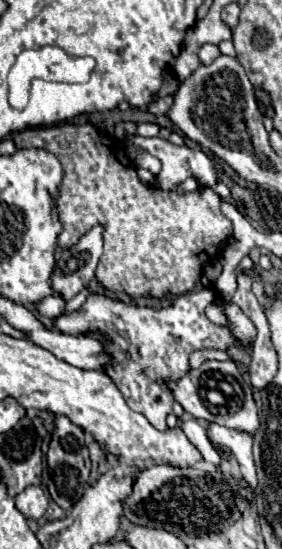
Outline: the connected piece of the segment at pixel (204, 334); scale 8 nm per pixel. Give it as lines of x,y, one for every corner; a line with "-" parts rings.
214,288
180,294
166,308
136,306
110,298
106,294
90,294
80,310
54,318
54,328
58,332
74,336
100,332
104,336
104,352
108,352
110,356
104,372
118,386
126,404
132,410
144,414
156,430
164,432
168,428
166,416
172,414
172,404
176,402
168,384
180,380
190,372
188,358
194,350
200,350
202,346
228,350
234,346
234,342
244,350
252,348
256,326
252,324
252,320
248,320
248,316
244,316
240,306
224,306
226,324
214,324
206,318
206,308
218,300
222,298

